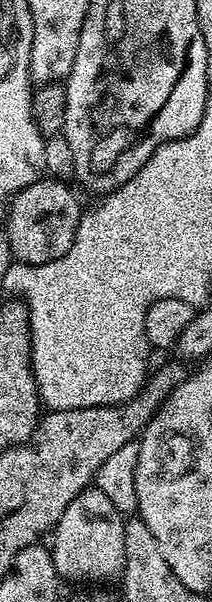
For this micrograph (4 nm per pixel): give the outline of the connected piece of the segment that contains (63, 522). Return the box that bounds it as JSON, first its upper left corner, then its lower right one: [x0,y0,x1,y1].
[49,487,125,583]

